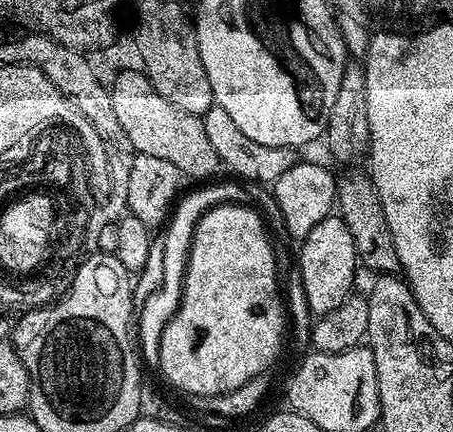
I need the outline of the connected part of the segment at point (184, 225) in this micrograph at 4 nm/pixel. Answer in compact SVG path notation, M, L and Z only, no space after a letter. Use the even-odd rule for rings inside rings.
M235 180L231 182L211 182L196 188L189 193L186 191L174 205L166 223L164 234L165 248L163 258L163 280L159 291L146 297L143 307L137 314L137 344L142 361L149 367L159 366L159 346L162 342L162 332L166 329L167 322L178 310L182 296L182 284L185 281L186 262L189 261L190 246L194 238L194 226L201 220L201 216L212 208L223 204L246 203L247 192L242 183Z

